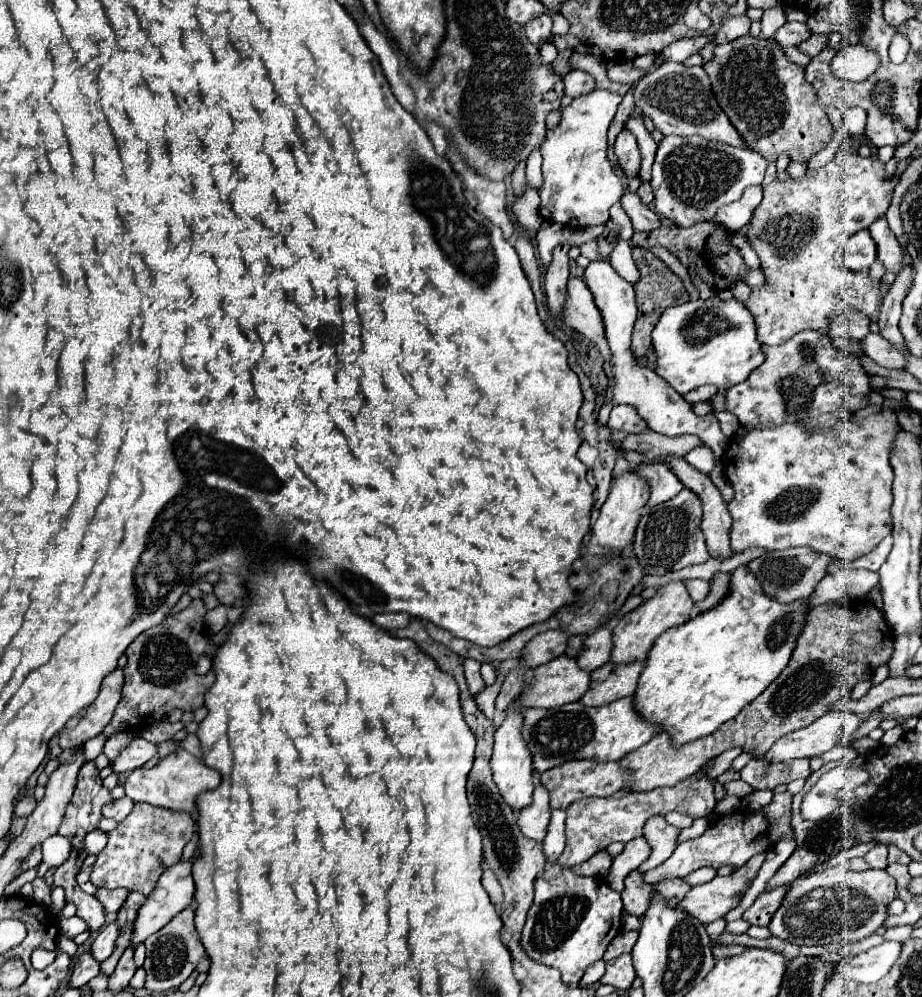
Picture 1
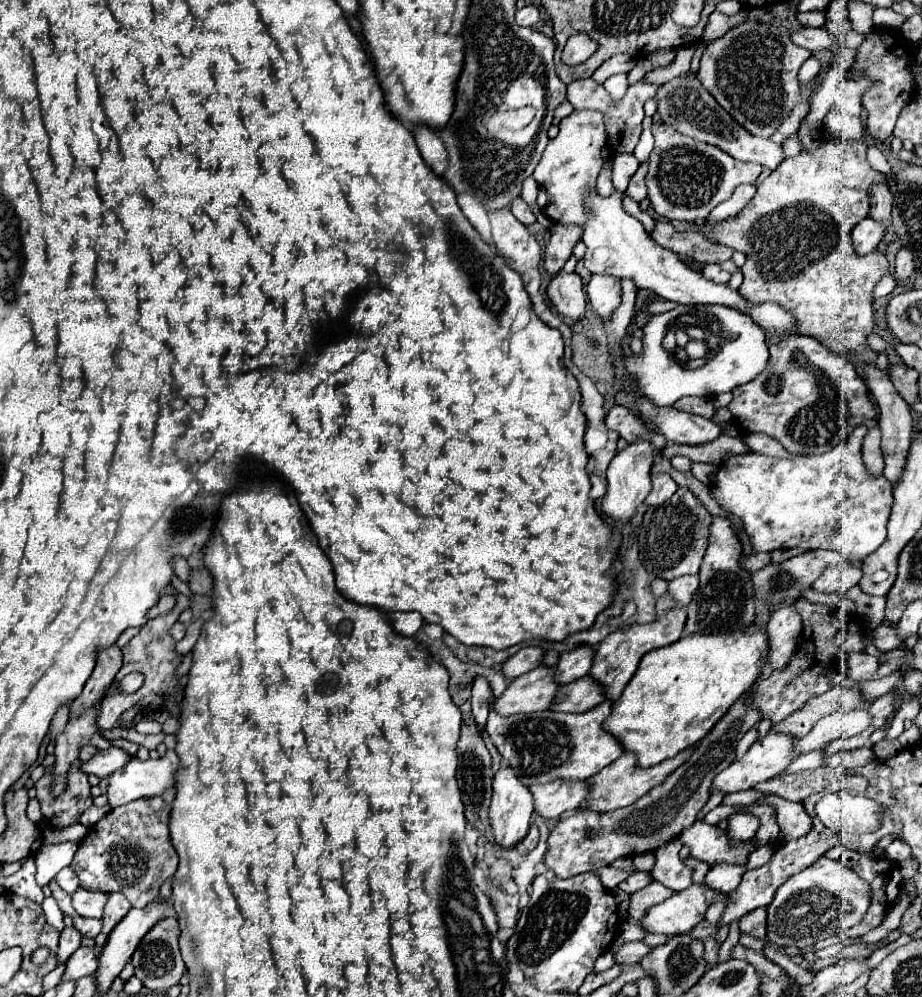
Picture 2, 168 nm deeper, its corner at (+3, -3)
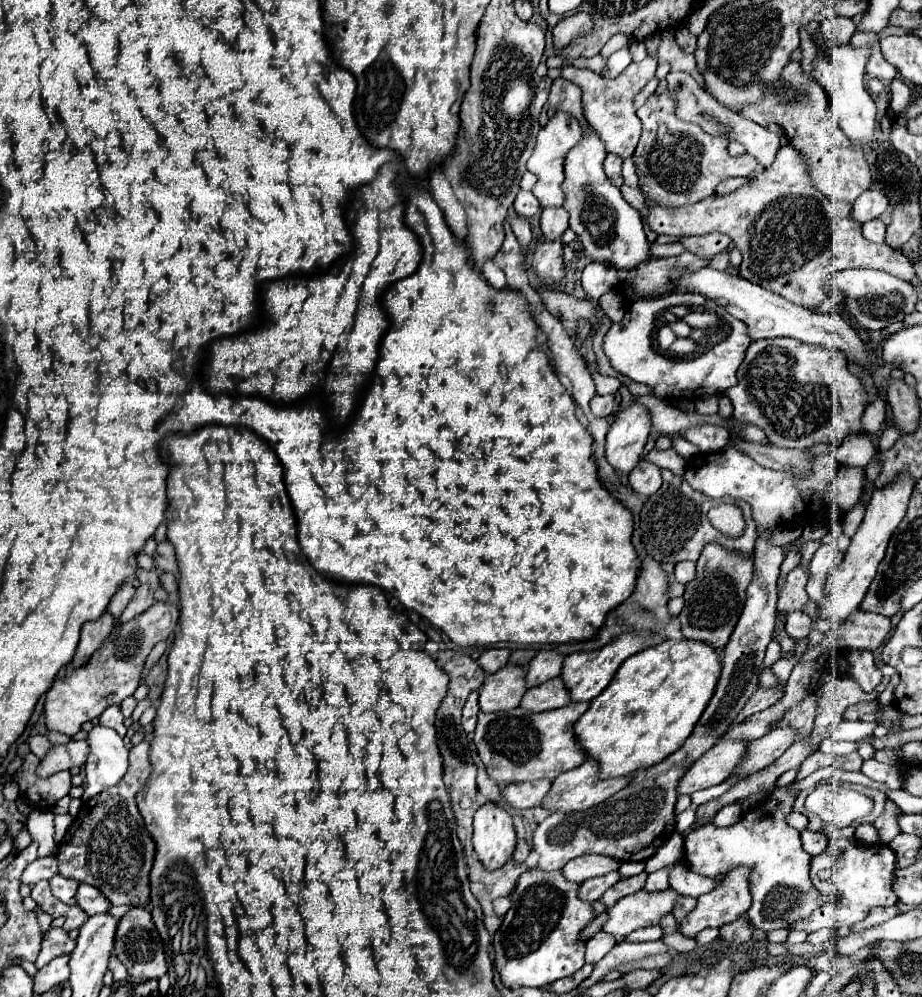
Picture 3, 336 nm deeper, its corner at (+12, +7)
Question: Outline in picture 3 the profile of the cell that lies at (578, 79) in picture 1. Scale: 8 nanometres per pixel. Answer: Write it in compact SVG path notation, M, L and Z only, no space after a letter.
M650 36L644 44L648 48L648 56L638 64L630 64L622 72L622 76L618 76L616 80L604 80L600 74L596 74L594 70L586 70L586 68L574 68L574 66L564 66L562 68L562 78L574 82L576 86L580 86L584 116L590 122L592 130L606 144L606 152L614 152L622 158L632 156L634 150L636 150L636 144L640 140L640 120L638 120L636 110L632 106L634 96L654 78L654 72L658 68L658 62L656 62L656 36Z

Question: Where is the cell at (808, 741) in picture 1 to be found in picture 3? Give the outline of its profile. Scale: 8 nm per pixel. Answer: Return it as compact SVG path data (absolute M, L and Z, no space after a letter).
M720 740L716 748L708 750L708 754L696 760L696 764L684 774L680 794L694 794L696 790L716 786L730 778L740 766L740 760L746 756L748 744L750 742L744 740Z

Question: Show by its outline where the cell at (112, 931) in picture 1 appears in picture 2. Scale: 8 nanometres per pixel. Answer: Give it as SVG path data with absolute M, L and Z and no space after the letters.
M81 946L65 964L65 972L61 976L61 980L79 980L83 976L91 976L97 968L97 960L95 960L95 948L85 948Z

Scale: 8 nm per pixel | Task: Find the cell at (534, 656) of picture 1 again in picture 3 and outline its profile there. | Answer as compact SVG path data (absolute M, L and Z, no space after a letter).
M488 648L480 658L478 658L478 664L488 672L488 674L494 674L496 670L504 668L508 664L508 658L510 658L510 650L508 648Z

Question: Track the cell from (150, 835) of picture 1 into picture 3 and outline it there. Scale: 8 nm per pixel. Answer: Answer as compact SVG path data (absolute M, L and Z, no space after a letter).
M148 740L130 748L130 768L124 780L82 804L76 824L72 824L56 854L62 876L96 886L114 906L144 906L150 898L150 870L154 864L156 842L148 834L136 804L136 794L146 786L152 772L148 756Z

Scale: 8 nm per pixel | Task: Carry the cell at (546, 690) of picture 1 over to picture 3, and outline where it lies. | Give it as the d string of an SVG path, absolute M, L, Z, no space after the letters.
M506 664L496 674L488 674L480 690L480 710L498 712L516 708L526 690L526 668Z

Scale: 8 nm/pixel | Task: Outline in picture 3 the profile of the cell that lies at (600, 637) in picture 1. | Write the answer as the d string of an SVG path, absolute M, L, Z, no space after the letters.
M540 650L528 664L528 674L526 674L528 688L544 684L546 680L558 676L562 672L562 664L564 656L558 654L556 650Z

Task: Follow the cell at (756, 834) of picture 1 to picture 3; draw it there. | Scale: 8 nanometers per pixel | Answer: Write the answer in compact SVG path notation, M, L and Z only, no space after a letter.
M614 870L614 872L608 872L604 876L598 876L598 878L590 878L586 882L582 882L582 888L580 888L580 898L582 900L600 900L600 896L610 888L614 886L618 880L620 880L620 872Z

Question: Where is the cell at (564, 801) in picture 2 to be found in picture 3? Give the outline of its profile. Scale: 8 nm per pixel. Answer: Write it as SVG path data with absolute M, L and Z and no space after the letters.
M534 780L534 782L516 782L516 784L508 784L502 790L502 796L506 798L506 802L512 808L534 808L540 806L542 800L546 798L546 794L550 792L552 782L550 780Z

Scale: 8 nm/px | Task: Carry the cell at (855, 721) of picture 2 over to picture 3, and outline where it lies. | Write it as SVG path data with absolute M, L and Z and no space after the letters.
M784 726L784 728L770 730L760 740L754 740L748 746L748 758L742 760L742 764L738 768L738 774L756 772L756 770L762 770L762 768L770 766L776 758L780 758L796 742L796 736L798 736L796 728Z

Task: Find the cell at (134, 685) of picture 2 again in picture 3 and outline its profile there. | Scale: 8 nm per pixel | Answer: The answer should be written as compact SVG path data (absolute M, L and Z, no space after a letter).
M156 602L148 612L140 614L136 620L130 620L124 626L114 626L106 644L92 656L92 660L76 668L70 676L56 680L46 694L44 714L46 714L46 728L50 732L62 734L76 734L80 732L82 724L100 716L100 712L112 704L120 704L124 698L132 696L140 684L140 670L144 666L146 656L150 654L152 646L160 640L166 640L176 624L180 612L178 606L170 602Z

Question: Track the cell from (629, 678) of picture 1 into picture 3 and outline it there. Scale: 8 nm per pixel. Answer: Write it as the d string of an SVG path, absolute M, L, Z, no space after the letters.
M556 676L540 686L534 686L530 688L520 706L530 710L530 712L544 712L544 710L554 710L554 708L562 708L562 706L568 706L572 702L572 698L568 696L568 688L564 686L562 678Z

